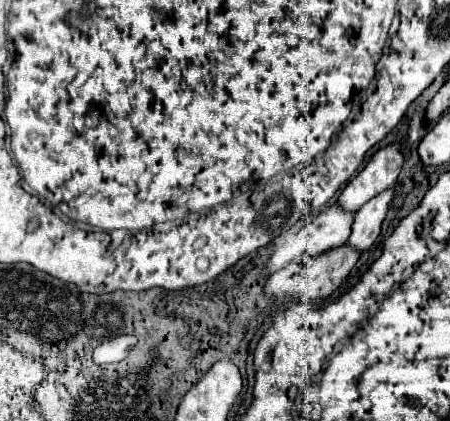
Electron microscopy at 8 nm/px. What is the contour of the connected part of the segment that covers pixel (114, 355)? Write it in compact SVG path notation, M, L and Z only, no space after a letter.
M119 335L119 337L113 337L113 339L109 339L109 341L103 341L103 343L93 351L93 361L95 361L97 365L123 361L135 343L137 343L137 339L135 339L133 335Z

